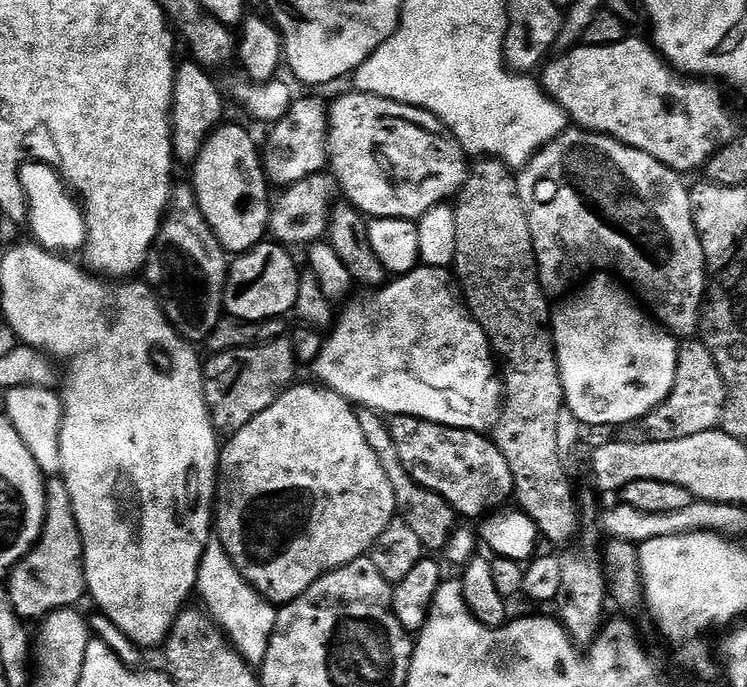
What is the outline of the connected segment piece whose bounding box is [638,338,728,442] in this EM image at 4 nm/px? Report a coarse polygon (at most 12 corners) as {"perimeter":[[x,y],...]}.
{"perimeter":[[703,339],[676,350],[670,394],[638,428],[670,442],[720,428],[728,387]]}

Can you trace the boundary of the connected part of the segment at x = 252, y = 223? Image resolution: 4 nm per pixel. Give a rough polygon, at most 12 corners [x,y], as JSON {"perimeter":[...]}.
{"perimeter":[[221,123],[190,183],[224,251],[269,235],[258,140]]}

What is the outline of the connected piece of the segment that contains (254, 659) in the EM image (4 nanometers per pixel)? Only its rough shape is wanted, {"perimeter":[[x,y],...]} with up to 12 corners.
{"perimeter":[[209,539],[196,592],[229,644],[266,658],[277,605]]}

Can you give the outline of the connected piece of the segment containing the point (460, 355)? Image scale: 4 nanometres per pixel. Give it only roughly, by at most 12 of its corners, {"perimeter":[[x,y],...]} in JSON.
{"perimeter":[[442,268],[343,305],[315,379],[491,433],[488,335]]}

